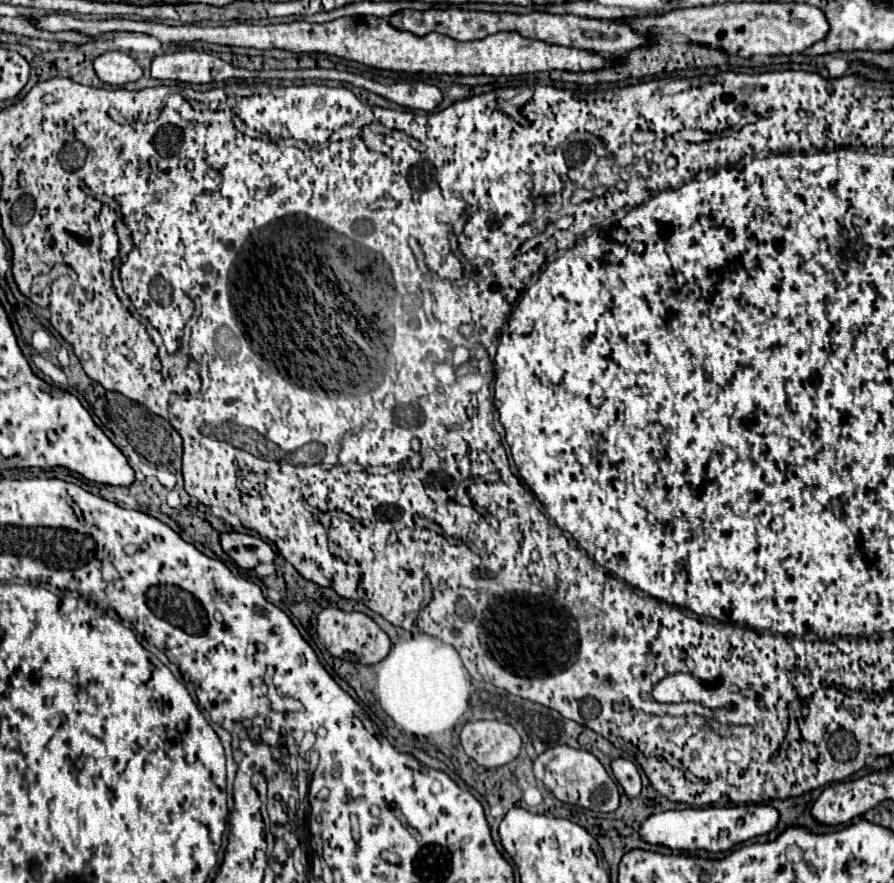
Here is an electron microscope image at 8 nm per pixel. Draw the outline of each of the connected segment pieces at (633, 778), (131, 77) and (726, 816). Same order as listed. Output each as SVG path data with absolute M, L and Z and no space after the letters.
M616 758L612 762L612 772L614 772L618 784L622 786L622 790L626 792L626 796L638 798L638 794L642 790L642 782L640 782L640 774L638 774L636 766L626 758Z
M106 52L94 60L94 70L104 84L124 86L142 76L138 62L124 52Z
M726 806L726 808L686 808L686 810L668 810L662 814L650 816L642 828L640 836L650 844L664 844L672 850L708 850L708 852L726 852L740 842L746 842L754 836L768 834L778 824L778 812L772 806Z

